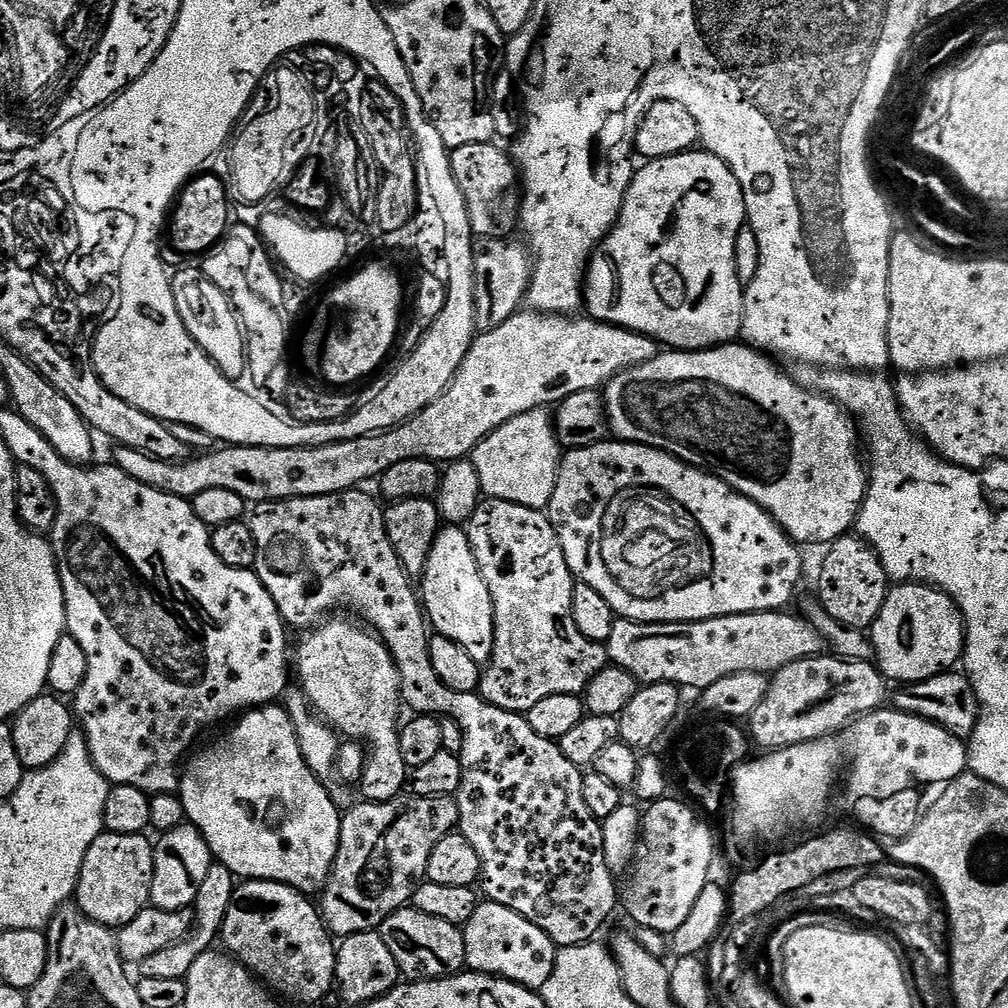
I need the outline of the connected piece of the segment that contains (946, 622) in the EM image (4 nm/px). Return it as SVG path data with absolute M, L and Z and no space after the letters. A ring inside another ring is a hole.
M900 582L889 587L885 604L870 627L870 639L880 671L889 681L907 686L955 669L964 655L966 629L960 607L939 588Z

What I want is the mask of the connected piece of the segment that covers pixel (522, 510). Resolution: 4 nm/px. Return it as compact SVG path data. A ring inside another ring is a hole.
M489 499L476 509L466 525L466 531L494 602L496 651L480 677L480 697L504 711L527 714L532 706L551 695L580 696L588 683L603 668L609 667L610 661L607 647L587 640L574 622L572 603L577 581L568 569L566 554L551 520L538 509Z

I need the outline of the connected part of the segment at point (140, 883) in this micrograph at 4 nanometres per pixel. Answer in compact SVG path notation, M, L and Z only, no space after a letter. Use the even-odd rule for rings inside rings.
M103 831L87 851L80 871L79 886L74 897L77 909L84 916L104 927L119 930L134 922L144 908L149 907L152 898L152 883L156 877L156 850L153 841L147 835L118 834L117 832Z

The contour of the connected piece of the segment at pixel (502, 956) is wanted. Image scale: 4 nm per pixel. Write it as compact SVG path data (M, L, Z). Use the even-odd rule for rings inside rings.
M477 903L474 914L463 925L462 931L466 942L466 965L471 971L539 990L554 970L558 951L556 943L522 914L506 906Z

